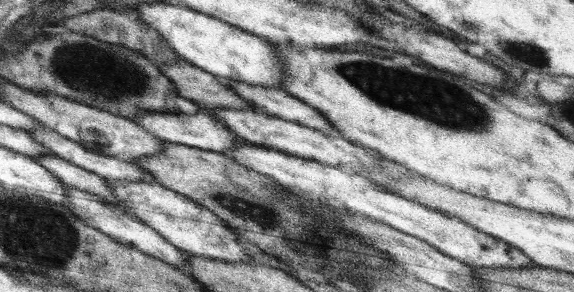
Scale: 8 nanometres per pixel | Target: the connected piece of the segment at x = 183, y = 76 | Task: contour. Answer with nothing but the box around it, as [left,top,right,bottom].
[160,59,254,110]

